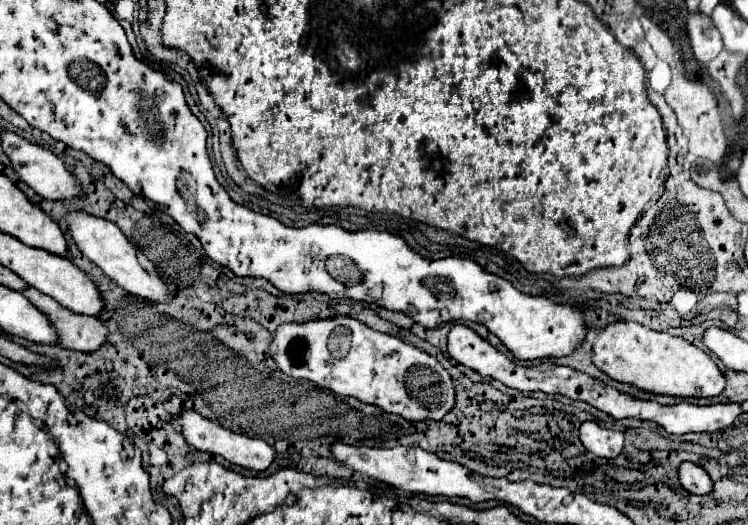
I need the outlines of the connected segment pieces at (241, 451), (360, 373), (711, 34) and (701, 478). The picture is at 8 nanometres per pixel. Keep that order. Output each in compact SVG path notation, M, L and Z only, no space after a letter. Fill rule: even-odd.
M181 410L179 416L173 418L173 422L177 422L177 426L181 428L181 434L183 434L183 438L187 440L187 444L195 446L197 450L209 452L209 454L219 454L219 456L223 456L225 460L229 460L229 462L233 462L233 464L237 464L237 466L251 468L251 470L257 470L257 472L259 472L259 470L267 470L269 464L271 464L273 458L275 458L275 450L273 450L267 442L263 442L263 440L259 440L259 438L247 438L247 436L243 436L243 434L229 432L229 430L225 430L223 426L219 426L219 424L215 424L215 422L211 422L211 420L207 420L207 418L203 418L203 416L201 416L199 412L195 412L195 410Z
M351 316L279 324L269 344L269 354L277 368L291 378L311 380L325 390L375 404L407 420L441 420L455 404L451 376L433 356L401 338L377 332ZM339 330L351 334L351 348L343 358L329 352L329 338L331 334L337 336Z
M699 10L687 14L687 34L689 34L693 54L699 62L709 62L723 50L721 34L713 26L711 16Z
M683 462L677 470L679 474L679 482L681 486L691 492L691 494L707 494L711 492L711 478L707 476L707 472L693 464L693 462Z

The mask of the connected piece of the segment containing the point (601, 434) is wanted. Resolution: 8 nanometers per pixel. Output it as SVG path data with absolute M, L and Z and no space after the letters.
M583 422L579 438L591 454L601 458L617 458L623 450L623 434L617 430L605 430L595 422Z

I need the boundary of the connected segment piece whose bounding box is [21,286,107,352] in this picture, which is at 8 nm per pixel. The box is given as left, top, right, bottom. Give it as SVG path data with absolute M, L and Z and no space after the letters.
M31 286L21 290L21 294L49 318L49 322L57 330L61 346L79 352L93 352L105 342L107 332L95 316L69 312L67 308L61 308L53 298L37 292Z

